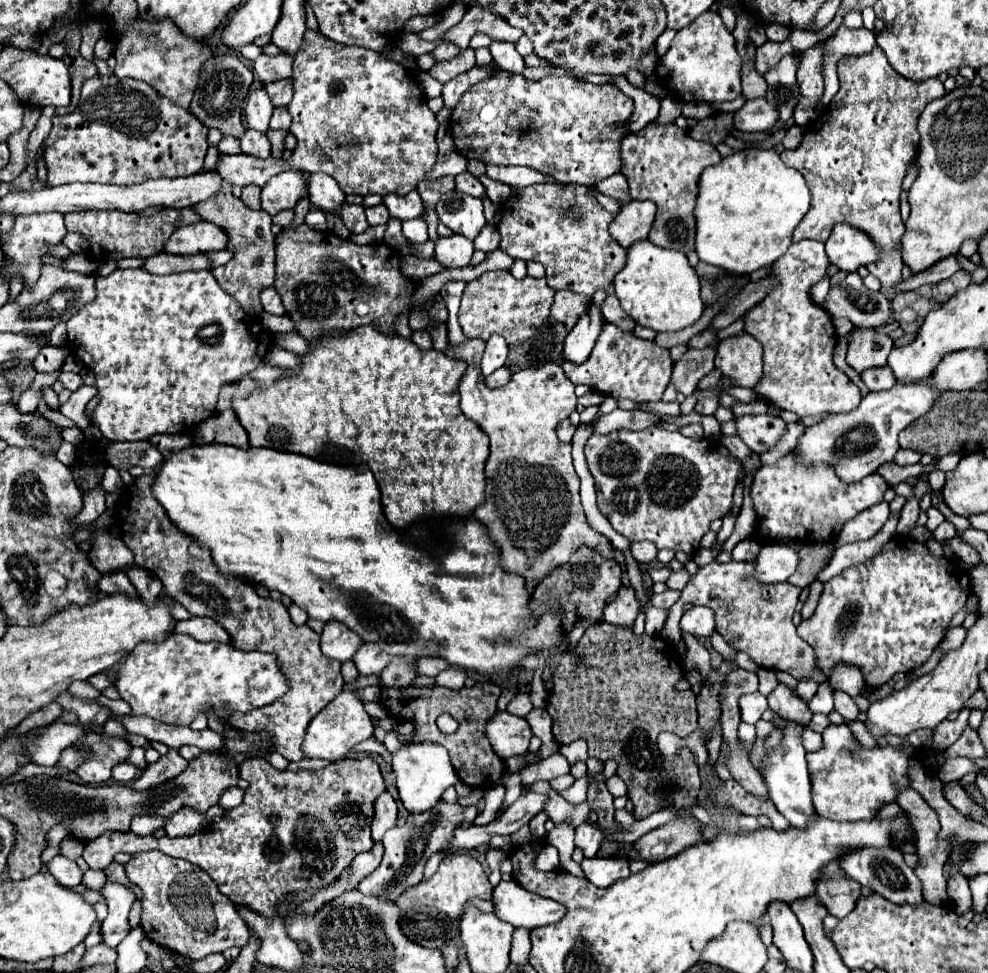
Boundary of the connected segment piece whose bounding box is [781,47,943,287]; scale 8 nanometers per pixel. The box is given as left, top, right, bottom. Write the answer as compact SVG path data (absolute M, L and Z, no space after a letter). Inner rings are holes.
M875 47L871 55L859 55L851 59L843 59L837 67L841 89L833 97L833 101L821 111L821 115L805 127L803 141L797 149L785 149L781 153L781 161L789 167L795 167L803 173L809 191L811 191L811 207L807 215L801 219L799 227L793 233L793 241L815 239L825 243L831 229L837 223L847 223L851 227L861 229L867 237L879 247L879 261L869 263L867 269L875 275L883 287L893 287L901 281L901 239L905 233L905 225L899 215L899 193L901 181L909 171L909 165L917 157L917 143L909 143L911 137L911 113L921 111L915 109L921 103L929 103L943 95L943 83L939 79L925 81L909 81L889 67L889 61L881 47Z

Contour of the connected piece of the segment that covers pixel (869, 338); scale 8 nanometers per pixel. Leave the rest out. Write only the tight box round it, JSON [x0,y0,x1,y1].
[847,327,893,371]

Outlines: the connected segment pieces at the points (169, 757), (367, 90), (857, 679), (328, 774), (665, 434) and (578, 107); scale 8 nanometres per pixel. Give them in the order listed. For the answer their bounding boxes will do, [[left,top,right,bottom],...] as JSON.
[[131,749,187,791],[215,31,439,197],[829,663,865,697],[83,759,385,917],[585,427,743,555],[451,71,633,187]]

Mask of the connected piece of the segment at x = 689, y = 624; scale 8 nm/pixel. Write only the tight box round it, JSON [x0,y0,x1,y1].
[681,605,715,637]

